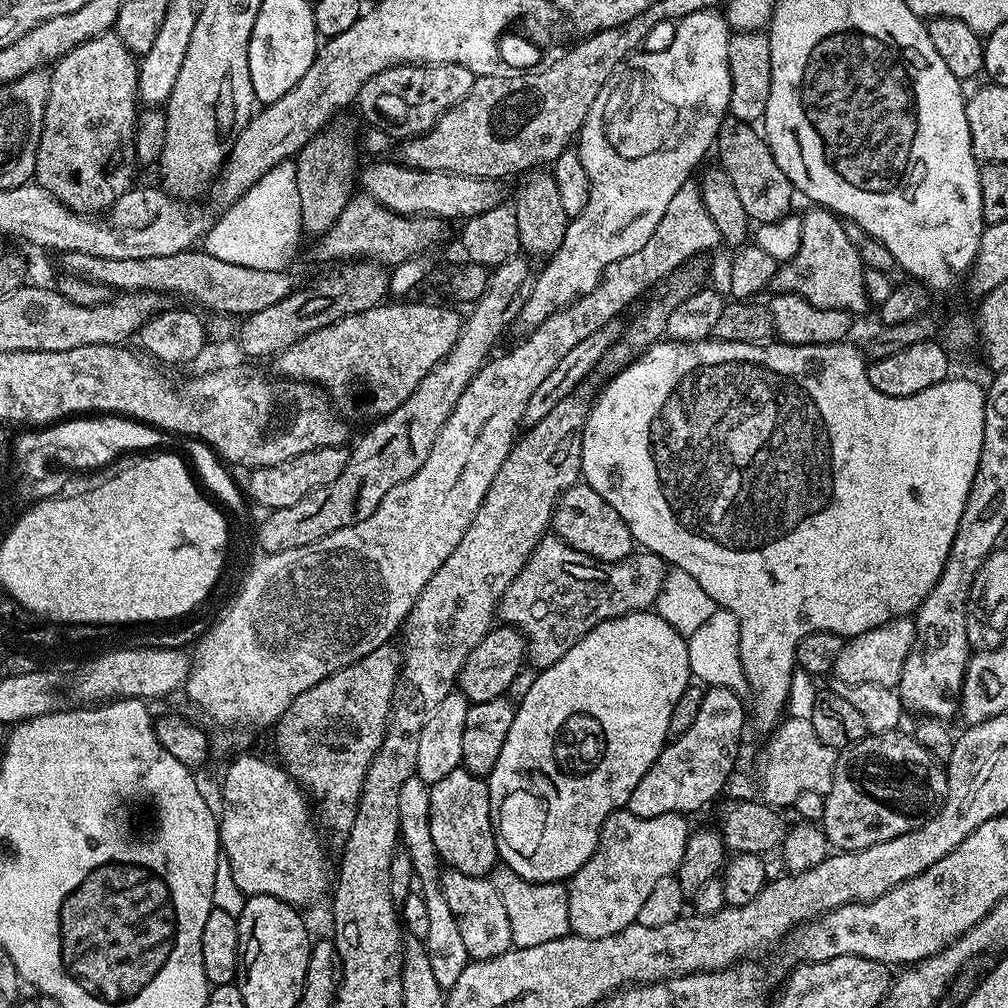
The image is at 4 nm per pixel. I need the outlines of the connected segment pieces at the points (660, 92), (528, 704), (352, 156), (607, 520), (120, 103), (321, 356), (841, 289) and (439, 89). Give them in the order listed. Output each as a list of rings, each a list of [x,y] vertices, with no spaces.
[[[716,8],[694,10],[694,14],[686,14],[681,20],[675,21],[673,28],[676,29],[672,32],[672,41],[665,48],[660,48],[657,52],[637,50],[624,63],[620,64],[614,70],[614,74],[610,74],[610,78],[604,83],[602,90],[598,90],[598,98],[594,98],[594,106],[590,106],[590,114],[586,114],[586,122],[580,127],[578,151],[582,158],[582,166],[586,166],[586,178],[590,178],[590,198],[586,202],[586,210],[582,210],[582,214],[578,214],[575,218],[569,219],[566,238],[562,238],[562,246],[553,256],[547,257],[545,264],[548,265],[541,272],[539,269],[538,275],[532,281],[532,293],[526,306],[522,306],[520,311],[519,323],[525,324],[525,329],[537,328],[539,324],[546,322],[546,318],[550,318],[554,313],[562,311],[569,304],[573,304],[579,296],[593,292],[600,285],[602,274],[606,270],[606,266],[610,266],[610,262],[618,262],[622,258],[626,258],[626,254],[634,254],[634,250],[642,250],[642,246],[646,246],[646,242],[650,242],[650,234],[654,234],[658,222],[662,222],[662,214],[666,214],[666,209],[670,207],[674,194],[678,194],[678,190],[682,190],[682,186],[693,179],[692,171],[696,167],[699,169],[705,163],[705,161],[703,162],[704,155],[708,151],[710,153],[713,151],[718,130],[722,126],[724,117],[729,115],[728,37],[730,29],[728,21],[725,13]]]
[[[655,610],[631,612],[594,626],[581,640],[574,642],[574,646],[570,646],[570,650],[566,650],[554,666],[543,669],[537,675],[534,686],[530,686],[526,698],[515,705],[516,713],[514,722],[510,722],[510,734],[506,734],[506,746],[502,746],[502,754],[498,754],[498,762],[494,762],[494,770],[486,778],[492,825],[496,828],[496,850],[503,867],[514,870],[514,874],[530,884],[558,884],[571,880],[575,872],[595,854],[600,844],[600,831],[608,815],[621,811],[627,805],[634,786],[642,782],[642,774],[654,766],[658,754],[662,754],[664,745],[669,743],[670,713],[674,710],[674,702],[682,698],[692,679],[686,637],[678,634]]]
[[[339,120],[329,123],[323,132],[306,142],[306,146],[294,160],[298,195],[302,202],[302,226],[304,232],[312,235],[312,238],[323,236],[326,230],[330,230],[330,226],[334,226],[334,222],[338,222],[338,214],[342,214],[354,195],[352,184],[354,188],[358,180],[358,132],[356,136],[350,121]]]
[[[583,482],[573,484],[571,488],[567,488],[560,495],[560,499],[556,502],[556,510],[552,513],[550,528],[555,535],[567,542],[571,548],[595,560],[618,562],[619,560],[627,560],[634,552],[632,535],[626,526],[626,522],[622,522],[622,518],[618,518],[618,510],[614,510],[614,506],[610,506],[610,502],[606,502],[606,498],[602,498],[602,494],[598,494],[598,490],[594,490],[589,484]]]
[[[112,30],[82,42],[51,65],[50,94],[42,122],[42,138],[38,142],[34,180],[75,212],[96,214],[107,210],[133,187],[132,168],[128,165],[128,159],[131,161],[134,156],[132,139],[136,133],[138,115],[136,87],[139,73],[137,57]]]
[[[385,302],[374,306],[370,310],[362,310],[362,314],[343,316],[338,322],[330,326],[322,326],[322,330],[314,330],[314,334],[306,334],[294,346],[290,346],[279,356],[274,364],[281,377],[290,380],[306,380],[323,390],[335,411],[345,421],[368,420],[388,416],[434,370],[439,360],[444,360],[456,342],[462,327],[461,313],[452,308],[439,308],[436,304],[406,304],[410,302]]]
[[[812,206],[809,209],[800,222],[798,254],[777,267],[771,287],[776,292],[798,294],[806,298],[806,302],[822,306],[822,310],[846,310],[853,314],[869,311],[864,285],[865,266],[860,261],[858,245],[846,238],[844,220],[827,208]]]
[[[398,64],[370,78],[360,88],[358,105],[366,115],[377,112],[375,123],[385,129],[397,128],[405,137],[418,136],[440,121],[454,105],[467,98],[474,77],[466,66],[457,64]]]

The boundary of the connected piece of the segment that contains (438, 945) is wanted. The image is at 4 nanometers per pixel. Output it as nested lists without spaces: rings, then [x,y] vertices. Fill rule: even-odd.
[[[417,775],[406,778],[406,782],[402,782],[402,790],[398,790],[398,822],[400,823],[402,847],[409,852],[415,879],[422,889],[426,911],[430,918],[428,933],[423,940],[424,948],[428,952],[435,981],[444,990],[447,990],[454,986],[454,982],[458,982],[462,970],[466,970],[466,966],[470,963],[470,957],[462,942],[462,934],[458,931],[456,916],[450,914],[450,906],[447,905],[446,898],[440,889],[442,861],[440,855],[436,853],[434,838],[430,838],[430,794],[428,790],[429,785],[423,784]]]

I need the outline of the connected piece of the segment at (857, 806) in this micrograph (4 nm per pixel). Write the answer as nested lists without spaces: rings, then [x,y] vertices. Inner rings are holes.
[[[897,730],[869,734],[837,755],[834,782],[824,798],[822,821],[829,845],[833,849],[857,852],[878,846],[878,842],[890,842],[890,838],[898,838],[898,834],[910,834],[910,830],[918,830],[940,813],[944,799],[948,797],[948,773],[945,765],[934,759],[930,750],[916,741],[915,735],[903,736],[902,733],[903,731]]]

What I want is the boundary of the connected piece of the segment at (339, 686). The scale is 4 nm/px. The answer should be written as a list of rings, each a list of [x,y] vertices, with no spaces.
[[[386,643],[378,650],[363,656],[358,662],[322,678],[322,682],[310,686],[310,690],[298,694],[298,698],[290,702],[290,706],[274,725],[279,763],[288,769],[288,773],[304,789],[309,801],[318,806],[319,823],[325,829],[328,827],[339,838],[347,837],[350,826],[354,826],[366,770],[370,770],[370,762],[374,754],[378,754],[382,738],[386,734],[392,695],[402,663],[401,649],[392,647],[391,643]]]

